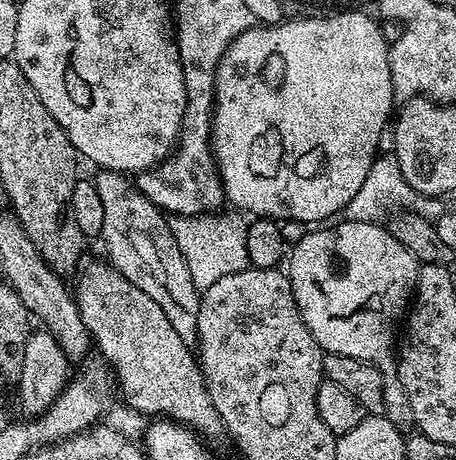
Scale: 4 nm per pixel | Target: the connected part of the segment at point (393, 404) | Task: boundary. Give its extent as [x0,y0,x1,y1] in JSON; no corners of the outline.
[286,220,418,419]

